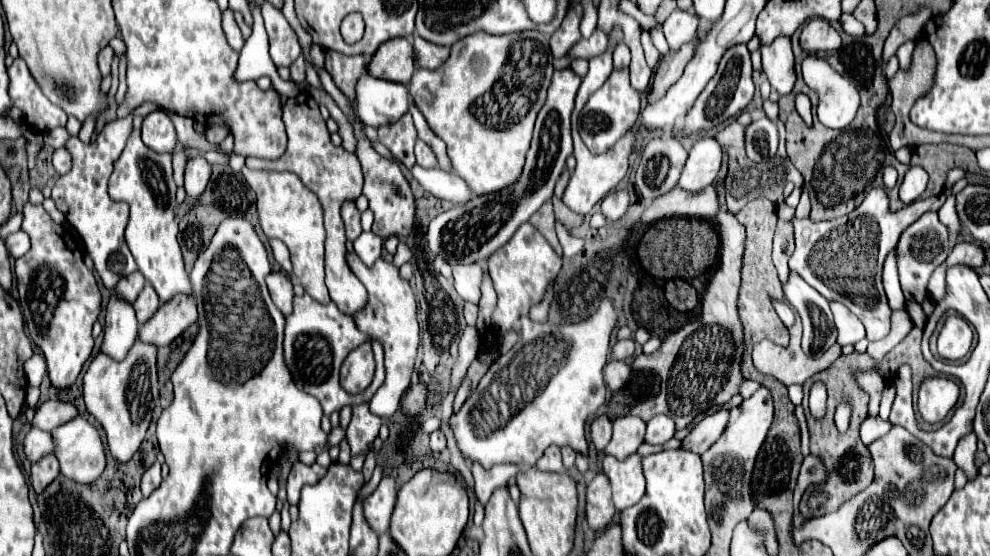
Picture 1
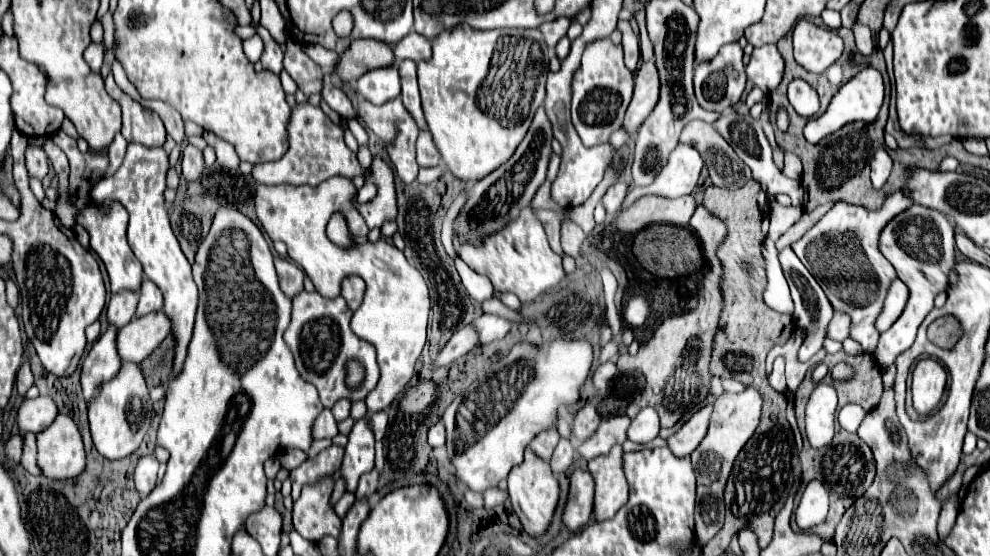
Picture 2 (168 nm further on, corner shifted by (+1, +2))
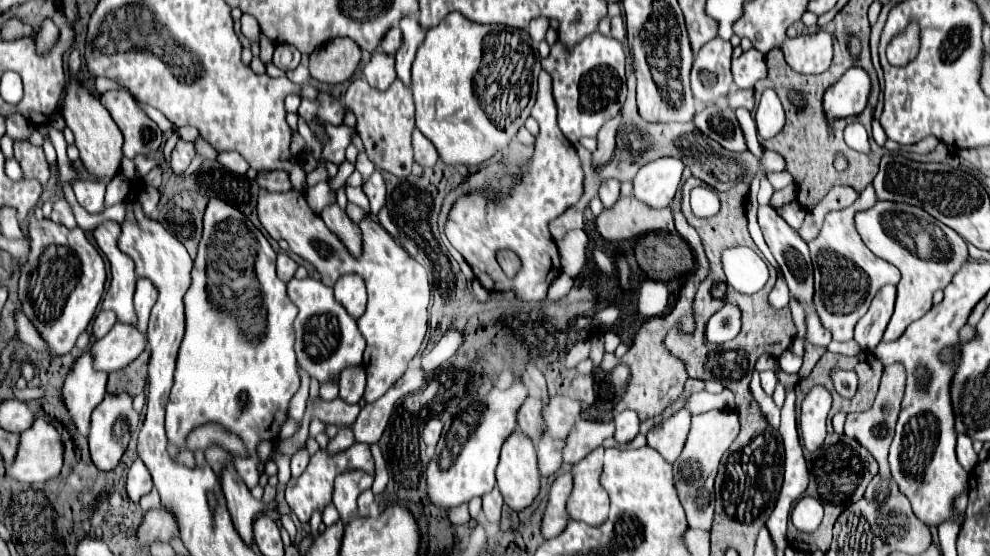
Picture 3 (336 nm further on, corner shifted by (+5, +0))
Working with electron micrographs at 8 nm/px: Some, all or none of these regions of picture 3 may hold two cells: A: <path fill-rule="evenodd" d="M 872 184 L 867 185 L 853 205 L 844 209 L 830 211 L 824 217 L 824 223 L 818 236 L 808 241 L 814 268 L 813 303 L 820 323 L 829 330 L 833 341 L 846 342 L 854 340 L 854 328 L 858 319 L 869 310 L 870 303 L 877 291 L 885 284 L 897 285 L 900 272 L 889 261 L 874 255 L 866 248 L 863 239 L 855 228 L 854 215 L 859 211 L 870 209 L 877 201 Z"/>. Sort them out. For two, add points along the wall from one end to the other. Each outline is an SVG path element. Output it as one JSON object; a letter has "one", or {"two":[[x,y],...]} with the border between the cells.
{"A":"one"}

